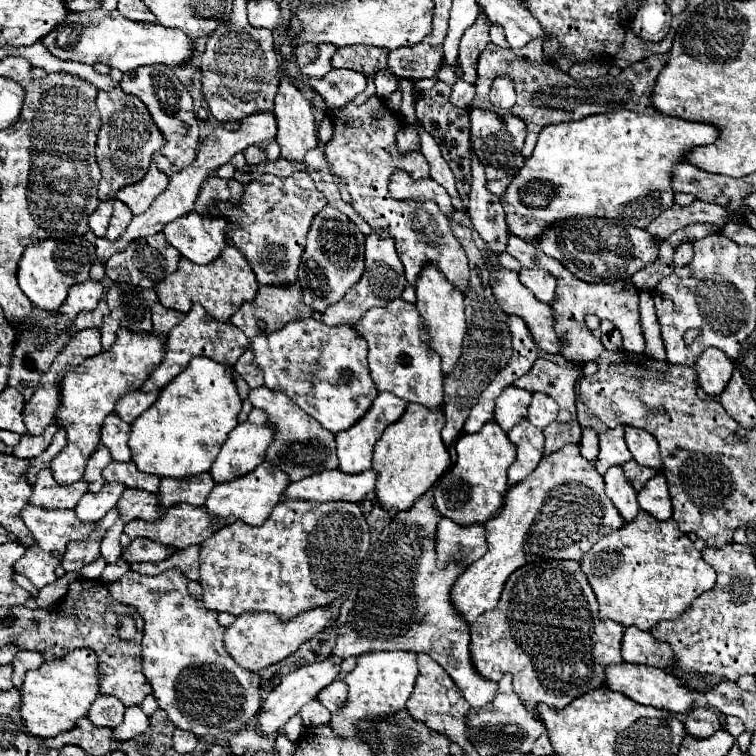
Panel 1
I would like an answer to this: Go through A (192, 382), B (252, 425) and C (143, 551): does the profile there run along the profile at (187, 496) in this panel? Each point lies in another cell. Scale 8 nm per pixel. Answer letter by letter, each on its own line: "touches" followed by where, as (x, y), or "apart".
A: touches (185, 477)
B: touches (212, 476)
C: apart

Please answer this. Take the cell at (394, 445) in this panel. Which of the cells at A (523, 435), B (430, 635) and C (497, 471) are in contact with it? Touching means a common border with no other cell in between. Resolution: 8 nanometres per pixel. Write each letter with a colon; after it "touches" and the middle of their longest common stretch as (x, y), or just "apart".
A: apart
B: touches (409, 507)
C: touches (439, 477)

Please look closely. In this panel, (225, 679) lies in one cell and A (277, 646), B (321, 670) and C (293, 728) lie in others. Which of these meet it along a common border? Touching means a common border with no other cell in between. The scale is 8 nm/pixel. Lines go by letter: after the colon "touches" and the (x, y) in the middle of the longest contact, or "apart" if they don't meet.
A: touches (233, 657)
B: touches (261, 703)
C: apart

